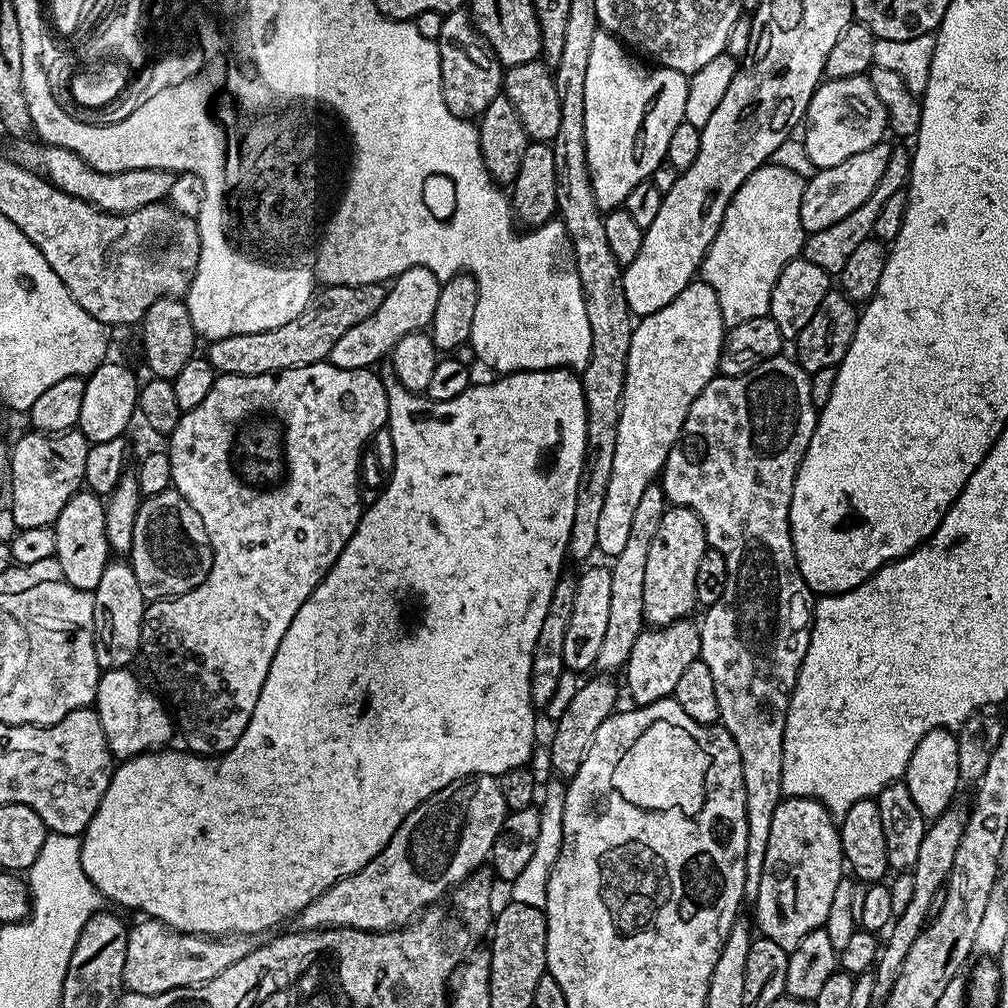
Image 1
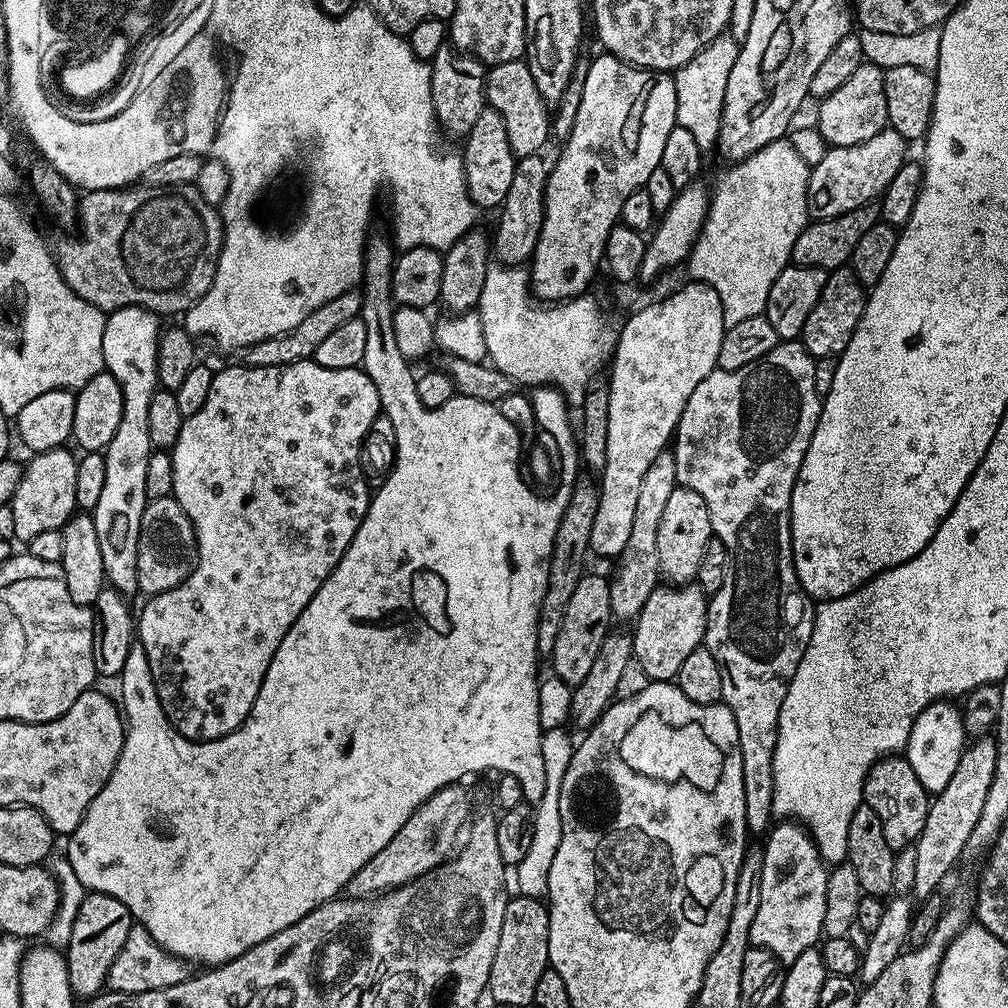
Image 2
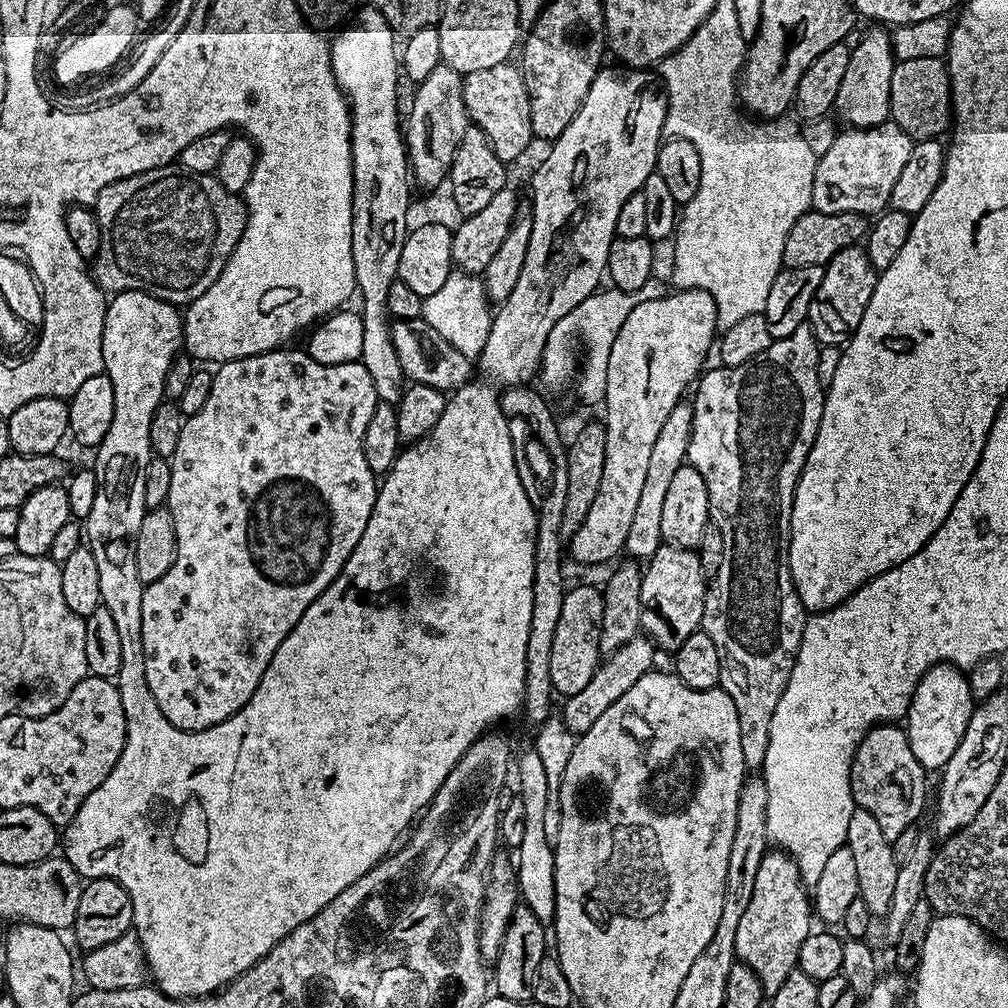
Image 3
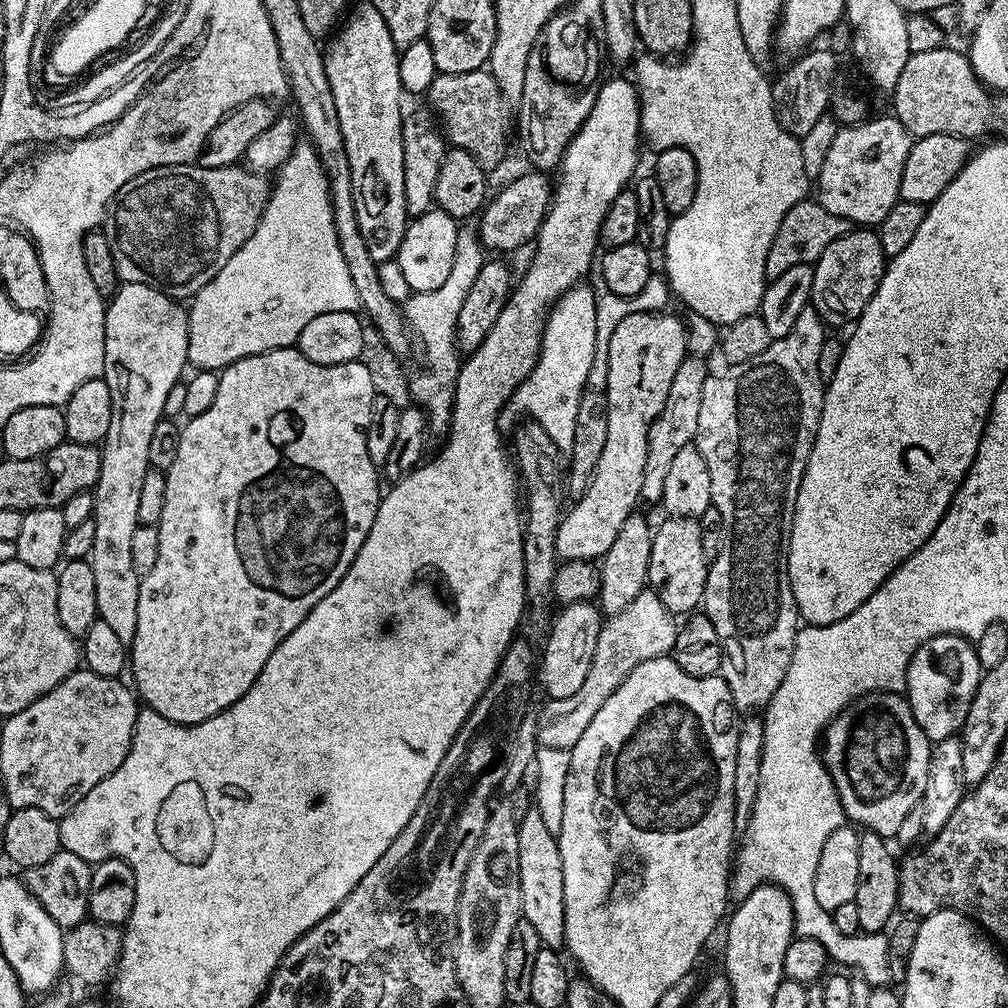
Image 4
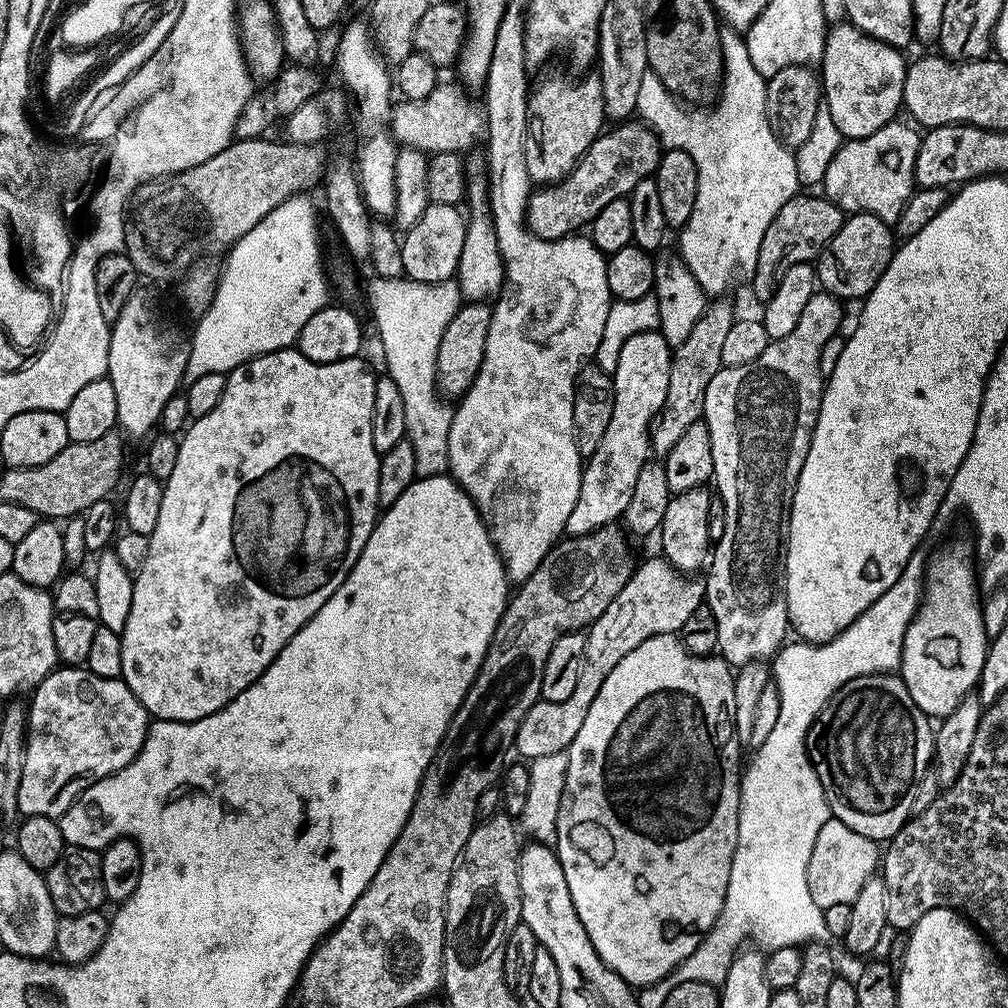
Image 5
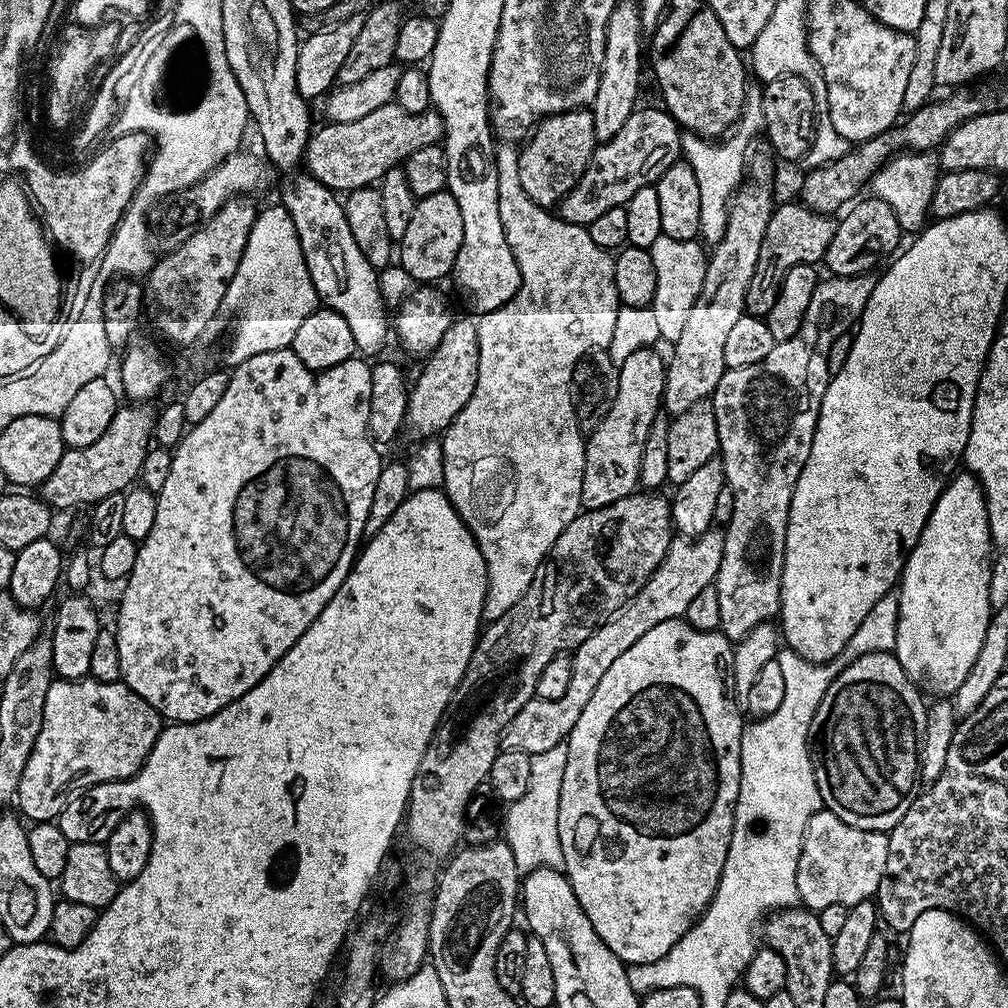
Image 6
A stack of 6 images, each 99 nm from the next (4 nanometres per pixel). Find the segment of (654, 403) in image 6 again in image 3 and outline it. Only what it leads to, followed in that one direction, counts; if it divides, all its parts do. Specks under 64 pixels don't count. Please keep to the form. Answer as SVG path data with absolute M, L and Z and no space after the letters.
M697 288L672 290L658 298L642 302L634 306L626 322L622 322L622 330L618 330L618 338L614 338L614 346L610 350L610 370L606 370L606 398L603 403L603 407L608 408L606 466L602 466L602 482L598 486L598 495L586 514L586 522L582 522L580 529L570 538L571 559L573 556L580 564L604 564L624 552L626 534L630 534L630 521L634 518L642 485L646 483L646 469L654 441L658 438L662 425L666 423L666 418L670 418L670 410L681 403L683 396L680 395L688 387L689 391L701 375L705 367L704 359L711 348L713 351L717 336L716 303L704 290Z

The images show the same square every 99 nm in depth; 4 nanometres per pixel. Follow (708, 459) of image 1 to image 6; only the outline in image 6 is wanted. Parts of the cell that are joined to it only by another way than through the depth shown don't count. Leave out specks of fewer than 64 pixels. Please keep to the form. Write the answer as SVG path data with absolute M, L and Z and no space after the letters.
M872 274L829 275L827 279L817 283L814 295L810 297L810 306L802 318L802 326L798 326L798 334L777 342L761 364L752 368L727 369L710 397L714 418L718 422L718 456L724 461L724 483L733 491L733 512L723 529L722 564L718 566L714 585L718 596L719 631L733 642L750 634L754 626L769 623L779 613L790 502L798 474L802 474L802 466L806 466L806 458L810 458L822 398L830 379L830 346L838 334L849 331L859 321L877 281Z

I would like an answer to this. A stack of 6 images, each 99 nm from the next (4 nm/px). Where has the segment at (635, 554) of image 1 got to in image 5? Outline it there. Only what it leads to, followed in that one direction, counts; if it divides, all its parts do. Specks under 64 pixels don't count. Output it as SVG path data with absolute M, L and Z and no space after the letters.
M724 298L713 299L701 314L700 321L694 326L690 336L674 348L670 386L666 386L666 402L659 413L653 416L650 429L650 448L657 457L667 456L687 427L696 424L704 415L706 386L710 386L710 378L714 378L716 371L722 367L722 346L734 319L732 308L726 301Z

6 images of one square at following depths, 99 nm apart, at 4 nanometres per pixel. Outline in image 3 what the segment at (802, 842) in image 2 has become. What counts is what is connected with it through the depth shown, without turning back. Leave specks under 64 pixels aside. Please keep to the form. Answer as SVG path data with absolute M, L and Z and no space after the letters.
M783 850L765 852L762 866L758 866L758 878L754 878L750 906L746 906L746 914L738 922L738 934L734 934L736 959L758 974L765 997L778 994L778 986L797 968L798 950L802 950L802 942L806 942L813 928L810 892L800 881L798 866Z

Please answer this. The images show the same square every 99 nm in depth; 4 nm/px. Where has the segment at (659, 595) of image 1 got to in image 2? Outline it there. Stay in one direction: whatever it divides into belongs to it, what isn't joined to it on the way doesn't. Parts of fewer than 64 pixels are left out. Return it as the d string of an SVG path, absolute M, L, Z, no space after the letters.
M676 487L674 494L670 494L666 502L662 522L658 525L658 562L661 577L676 586L695 581L702 554L706 550L706 542L711 539L712 523L702 494L689 488Z

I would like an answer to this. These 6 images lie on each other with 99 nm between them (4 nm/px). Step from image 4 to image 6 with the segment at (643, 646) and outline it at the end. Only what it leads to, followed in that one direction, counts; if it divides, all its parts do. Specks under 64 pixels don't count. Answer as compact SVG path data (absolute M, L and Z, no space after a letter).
M713 526L695 538L676 538L668 547L666 558L650 574L650 578L617 612L613 612L603 621L571 653L572 673L570 674L570 690L562 694L562 698L553 700L537 700L533 698L514 714L514 718L504 727L500 738L503 751L526 751L530 756L542 754L542 750L550 750L550 746L565 743L582 710L586 710L586 702L590 702L590 694L602 682L602 674L610 670L610 666L618 659L618 654L626 654L646 630L654 630L658 622L681 619L698 594L702 590L713 587L716 583L718 566L722 564L722 550L724 549L724 533L719 527Z

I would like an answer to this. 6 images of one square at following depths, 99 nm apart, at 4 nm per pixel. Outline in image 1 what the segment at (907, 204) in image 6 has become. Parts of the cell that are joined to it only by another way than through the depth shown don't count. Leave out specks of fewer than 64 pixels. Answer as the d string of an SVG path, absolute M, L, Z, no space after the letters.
M881 142L870 146L870 150L862 150L862 154L854 154L854 158L846 158L846 162L838 162L838 166L830 166L817 171L804 186L804 201L800 217L805 233L826 230L826 226L834 226L834 222L842 222L846 214L854 214L870 194L874 194L874 186L878 186L886 162L890 162L892 148Z

